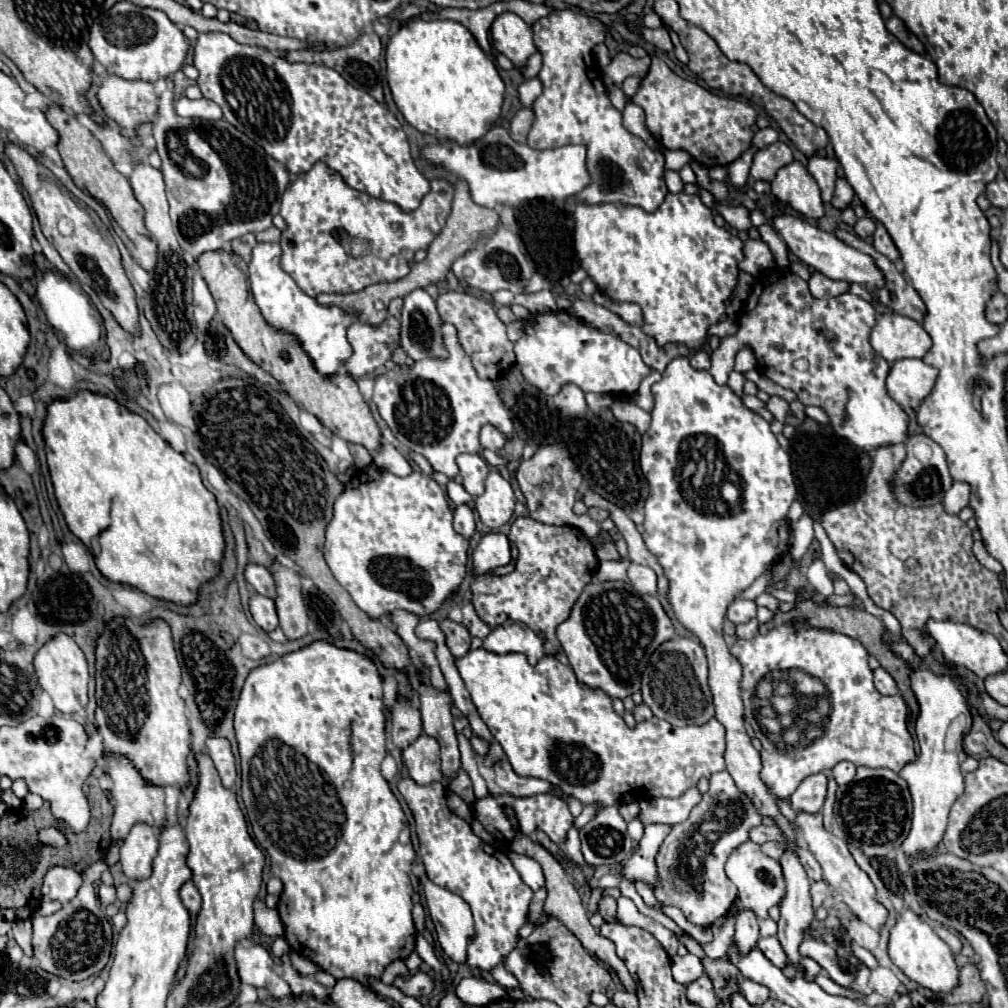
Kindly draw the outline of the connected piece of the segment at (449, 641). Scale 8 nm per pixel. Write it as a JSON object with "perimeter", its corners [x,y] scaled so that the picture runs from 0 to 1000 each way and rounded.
{"perimeter":[[[438,615],[437,617],[437,625],[440,627],[440,631],[442,631],[442,641],[446,643],[446,647],[452,651],[452,653],[456,653],[456,651],[460,651],[464,645],[466,645],[466,635],[468,635],[468,631],[466,631],[466,627],[458,621],[458,619],[452,619],[452,617],[448,617],[448,615]]]}

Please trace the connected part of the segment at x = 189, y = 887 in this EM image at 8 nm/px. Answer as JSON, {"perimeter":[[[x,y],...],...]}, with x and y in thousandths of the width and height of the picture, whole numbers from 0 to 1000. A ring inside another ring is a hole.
{"perimeter":[[[187,873],[183,875],[183,879],[179,881],[179,893],[185,899],[185,903],[188,905],[188,909],[194,909],[198,903],[198,887],[194,883],[194,879]]]}

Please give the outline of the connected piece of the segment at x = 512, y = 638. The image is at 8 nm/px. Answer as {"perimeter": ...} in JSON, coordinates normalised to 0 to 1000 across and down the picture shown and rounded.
{"perimeter":[[[508,617],[508,619],[498,619],[492,625],[488,625],[480,633],[480,645],[490,647],[490,649],[506,649],[506,647],[516,647],[524,653],[524,657],[530,661],[538,651],[540,635],[526,625],[520,619]]]}

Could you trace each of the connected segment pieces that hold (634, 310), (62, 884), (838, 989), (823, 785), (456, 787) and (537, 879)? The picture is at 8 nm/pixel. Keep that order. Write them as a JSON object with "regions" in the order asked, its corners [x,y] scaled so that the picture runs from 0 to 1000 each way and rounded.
{"regions":[[[[591,290],[587,294],[587,298],[595,304],[601,304],[603,308],[607,308],[609,312],[613,312],[619,319],[627,321],[627,323],[637,323],[639,321],[639,313],[637,313],[637,308],[633,302],[627,302],[627,300],[609,300],[605,296],[601,296],[597,290]]],[[[54,859],[42,877],[42,889],[44,893],[56,893],[56,895],[69,895],[77,881],[81,879],[81,869],[73,861]]],[[[812,964],[812,966],[810,966],[808,974],[810,974],[812,978],[815,978],[817,982],[821,982],[823,986],[833,986],[833,988],[841,988],[841,990],[847,990],[847,992],[849,992],[849,990],[853,988],[853,986],[849,986],[847,982],[837,982],[835,978],[829,978],[829,976],[827,976],[827,974],[825,974],[825,972],[823,972],[823,970],[819,968],[819,966],[815,966],[815,964]]],[[[806,768],[784,790],[784,796],[790,804],[813,806],[817,794],[819,794],[819,782],[821,782],[819,768]]],[[[456,764],[456,768],[446,776],[446,780],[444,780],[448,786],[452,786],[464,800],[466,800],[466,804],[470,802],[470,784],[468,784],[468,776],[466,776],[466,772],[464,772],[464,768],[460,766],[460,764]]],[[[504,845],[504,851],[506,855],[510,857],[510,861],[514,863],[514,867],[518,869],[518,873],[528,881],[528,883],[534,883],[540,879],[540,867],[538,867],[538,861],[536,857],[522,849],[522,847],[512,847],[512,845]]]]}

